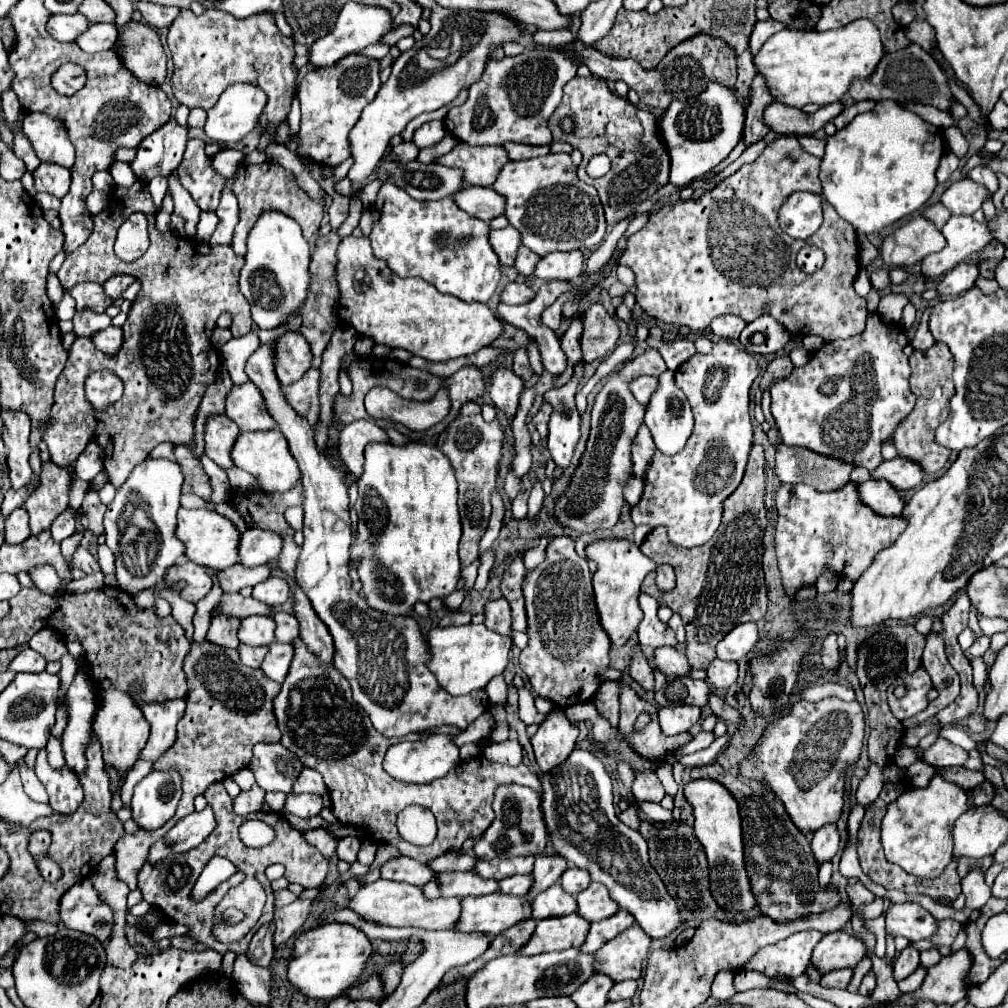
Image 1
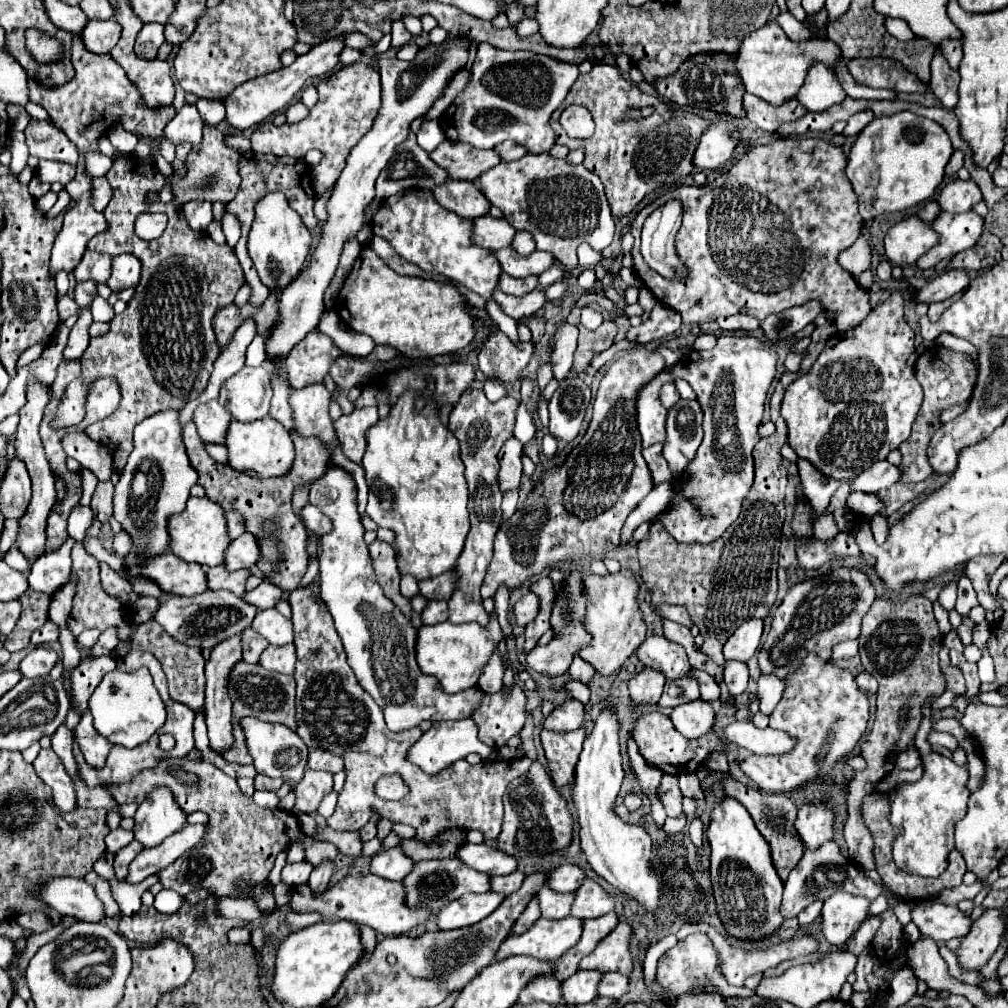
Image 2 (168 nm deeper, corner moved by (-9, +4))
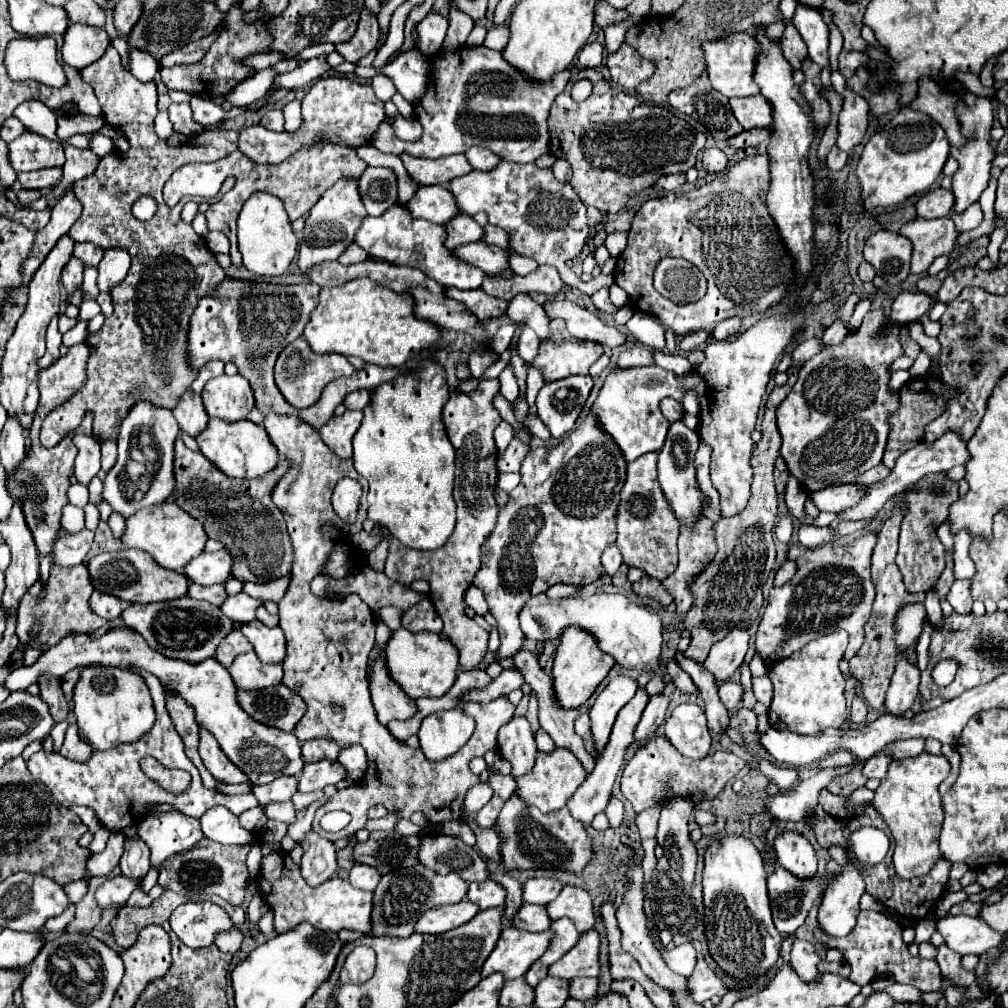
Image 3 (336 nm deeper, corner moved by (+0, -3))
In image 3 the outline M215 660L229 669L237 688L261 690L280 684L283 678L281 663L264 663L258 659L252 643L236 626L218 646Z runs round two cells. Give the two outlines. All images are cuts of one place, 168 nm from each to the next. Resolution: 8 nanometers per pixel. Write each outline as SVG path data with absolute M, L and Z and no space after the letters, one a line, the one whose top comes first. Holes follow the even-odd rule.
M236 626L235 630L227 634L226 638L222 640L221 645L218 646L215 660L218 660L222 666L229 669L230 666L233 666L236 657L252 650L252 643L246 639L246 636Z
M252 650L236 657L229 672L237 688L261 690L282 682L283 665L281 663L264 663Z

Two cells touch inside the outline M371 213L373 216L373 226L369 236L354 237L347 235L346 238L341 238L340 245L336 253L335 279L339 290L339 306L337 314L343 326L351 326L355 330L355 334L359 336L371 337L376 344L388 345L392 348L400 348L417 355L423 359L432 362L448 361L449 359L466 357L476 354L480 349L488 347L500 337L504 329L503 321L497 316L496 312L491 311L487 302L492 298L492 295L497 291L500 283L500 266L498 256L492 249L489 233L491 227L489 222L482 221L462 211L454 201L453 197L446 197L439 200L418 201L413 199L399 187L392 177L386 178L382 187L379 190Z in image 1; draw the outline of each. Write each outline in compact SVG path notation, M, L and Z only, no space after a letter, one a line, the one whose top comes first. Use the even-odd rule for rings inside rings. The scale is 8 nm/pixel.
M392 177L386 178L379 190L371 213L373 226L369 239L373 254L382 259L398 278L421 278L430 286L436 287L442 294L454 295L463 302L487 303L497 291L500 283L500 266L498 256L492 249L489 222L482 221L462 211L453 197L439 200L418 201L399 187Z
M350 234L341 238L336 258L335 279L339 290L337 314L341 324L351 326L359 336L371 337L376 344L400 348L430 362L446 362L476 354L496 341L504 329L503 321L487 303L463 302L454 295L440 293L421 278L398 278L382 259L374 256L369 236L354 237Z

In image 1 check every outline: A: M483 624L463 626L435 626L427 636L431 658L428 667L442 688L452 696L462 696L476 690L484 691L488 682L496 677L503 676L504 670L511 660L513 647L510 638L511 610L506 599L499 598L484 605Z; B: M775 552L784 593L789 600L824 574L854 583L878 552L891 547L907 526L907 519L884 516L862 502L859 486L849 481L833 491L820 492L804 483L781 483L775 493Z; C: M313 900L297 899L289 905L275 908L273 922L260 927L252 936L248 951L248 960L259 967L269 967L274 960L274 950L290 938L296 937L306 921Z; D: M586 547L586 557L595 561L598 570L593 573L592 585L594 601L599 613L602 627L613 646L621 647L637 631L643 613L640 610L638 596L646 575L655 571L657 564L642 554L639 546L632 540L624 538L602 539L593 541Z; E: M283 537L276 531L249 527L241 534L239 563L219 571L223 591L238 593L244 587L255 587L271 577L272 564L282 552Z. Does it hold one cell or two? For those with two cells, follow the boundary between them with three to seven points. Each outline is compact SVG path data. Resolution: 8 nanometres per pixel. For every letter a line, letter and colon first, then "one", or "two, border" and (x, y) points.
A: two, border (483, 625), (496, 632), (508, 636)
B: one
C: two, border (273, 922), (272, 944), (275, 948)
D: one
E: two, border (239, 561), (245, 566), (253, 566), (263, 562), (271, 564)

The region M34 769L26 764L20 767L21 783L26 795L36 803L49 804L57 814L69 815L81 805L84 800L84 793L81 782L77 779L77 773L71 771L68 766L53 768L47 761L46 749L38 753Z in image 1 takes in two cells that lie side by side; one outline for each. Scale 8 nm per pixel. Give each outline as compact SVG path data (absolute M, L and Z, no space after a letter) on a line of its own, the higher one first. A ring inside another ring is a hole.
M46 749L38 753L34 772L42 782L49 798L49 805L57 814L69 815L81 805L84 793L77 773L68 766L53 768L47 761Z
M24 764L20 767L19 772L23 790L25 790L26 795L29 796L30 800L33 800L36 803L49 804L48 795L44 790L44 786L42 786L42 782L39 781L36 776L34 769L30 769Z

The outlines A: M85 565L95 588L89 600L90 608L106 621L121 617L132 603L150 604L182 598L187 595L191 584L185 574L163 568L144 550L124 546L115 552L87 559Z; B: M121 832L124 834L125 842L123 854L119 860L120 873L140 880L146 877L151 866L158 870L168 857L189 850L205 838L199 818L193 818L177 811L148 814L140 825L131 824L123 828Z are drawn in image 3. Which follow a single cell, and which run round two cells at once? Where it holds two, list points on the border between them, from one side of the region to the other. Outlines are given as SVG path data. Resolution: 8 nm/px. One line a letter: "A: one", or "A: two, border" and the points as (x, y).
A: two, border (95, 589), (112, 593), (117, 597), (133, 602)
B: two, border (139, 825), (137, 833), (149, 849), (149, 863), (151, 865)

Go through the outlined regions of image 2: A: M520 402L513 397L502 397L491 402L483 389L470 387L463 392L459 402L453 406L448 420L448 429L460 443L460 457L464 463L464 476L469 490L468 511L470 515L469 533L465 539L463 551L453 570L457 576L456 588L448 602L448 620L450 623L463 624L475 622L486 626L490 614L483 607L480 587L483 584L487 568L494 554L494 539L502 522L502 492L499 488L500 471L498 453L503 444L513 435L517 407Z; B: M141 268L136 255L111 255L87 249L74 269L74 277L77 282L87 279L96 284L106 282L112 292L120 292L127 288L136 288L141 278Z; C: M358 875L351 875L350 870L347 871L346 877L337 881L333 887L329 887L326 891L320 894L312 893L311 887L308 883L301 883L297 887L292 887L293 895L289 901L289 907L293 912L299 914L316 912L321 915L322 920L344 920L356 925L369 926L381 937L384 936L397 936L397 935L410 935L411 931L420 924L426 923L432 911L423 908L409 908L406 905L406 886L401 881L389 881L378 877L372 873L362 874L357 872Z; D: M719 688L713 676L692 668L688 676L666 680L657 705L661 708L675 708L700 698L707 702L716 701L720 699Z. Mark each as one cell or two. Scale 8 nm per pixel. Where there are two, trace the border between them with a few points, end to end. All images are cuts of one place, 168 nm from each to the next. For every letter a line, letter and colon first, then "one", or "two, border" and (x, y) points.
A: one
B: two, border (112, 255), (110, 274), (105, 281)
C: one
D: two, border (690, 674), (698, 682), (700, 697)

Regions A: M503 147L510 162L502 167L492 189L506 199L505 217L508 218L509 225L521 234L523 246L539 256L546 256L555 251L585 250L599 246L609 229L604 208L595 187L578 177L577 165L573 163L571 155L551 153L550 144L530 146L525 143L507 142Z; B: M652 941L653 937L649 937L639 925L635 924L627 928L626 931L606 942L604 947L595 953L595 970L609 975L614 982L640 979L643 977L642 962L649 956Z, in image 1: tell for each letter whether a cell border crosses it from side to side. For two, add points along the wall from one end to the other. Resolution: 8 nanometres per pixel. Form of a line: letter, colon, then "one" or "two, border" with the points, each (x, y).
A: two, border (550, 153), (531, 158), (510, 160)
B: one

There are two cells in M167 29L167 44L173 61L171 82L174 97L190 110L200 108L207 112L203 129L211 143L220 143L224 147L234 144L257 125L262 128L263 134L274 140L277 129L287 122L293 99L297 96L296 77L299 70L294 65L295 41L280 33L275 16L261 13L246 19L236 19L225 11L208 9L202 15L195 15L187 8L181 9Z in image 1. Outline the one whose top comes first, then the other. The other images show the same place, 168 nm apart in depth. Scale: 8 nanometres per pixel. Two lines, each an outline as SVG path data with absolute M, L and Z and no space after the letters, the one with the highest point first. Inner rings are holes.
M181 9L178 17L168 29L167 44L171 51L173 71L171 82L174 97L179 104L186 105L190 110L200 108L206 112L221 97L230 85L235 83L249 83L261 87L267 96L265 110L259 115L258 123L263 134L274 140L277 129L287 122L288 113L293 99L297 96L296 85L298 68L294 65L293 38L285 37L280 33L275 22L275 16L269 13L252 15L246 19L236 19L225 11L214 9L204 10L202 15L195 15L191 9Z
M249 83L230 85L207 112L203 127L206 137L211 143L220 143L224 147L241 141L247 133L257 127L259 115L265 110L266 102L267 96L261 87Z

